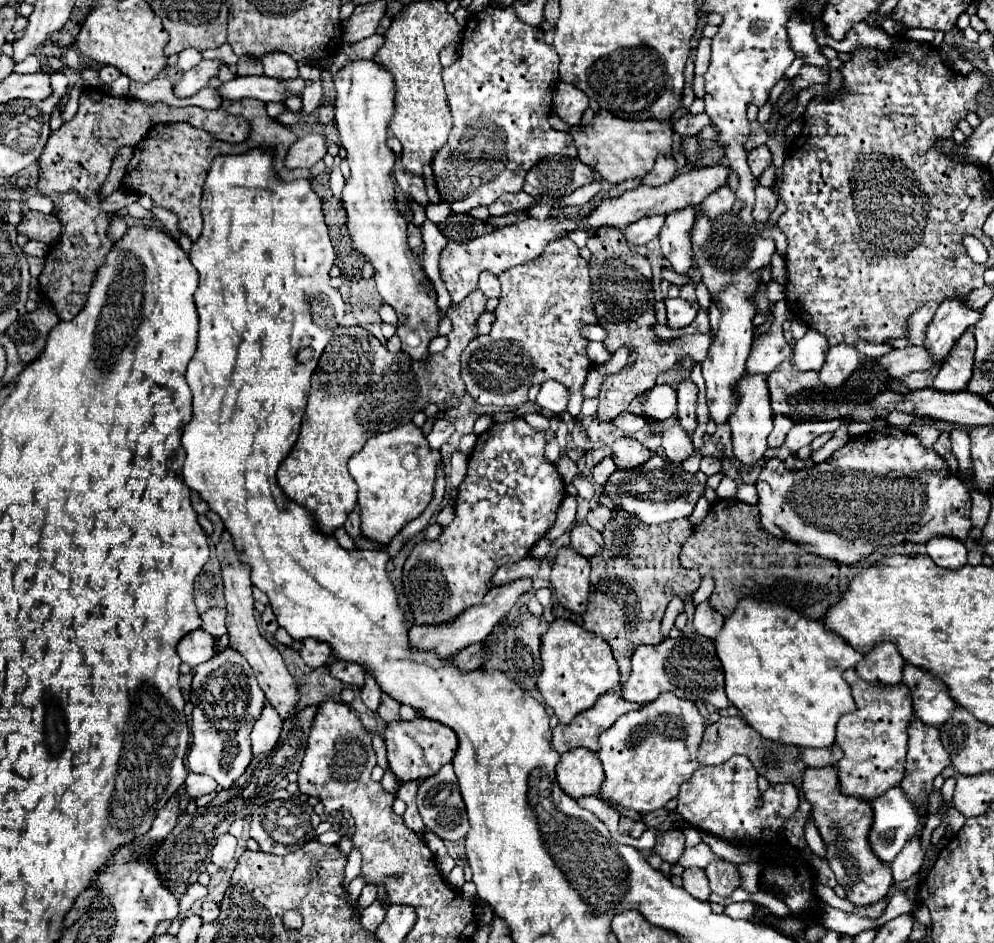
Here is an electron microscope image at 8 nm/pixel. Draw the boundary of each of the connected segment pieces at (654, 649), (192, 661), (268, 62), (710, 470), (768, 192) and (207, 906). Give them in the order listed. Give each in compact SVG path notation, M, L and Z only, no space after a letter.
M680 636L666 638L656 646L640 646L632 654L632 672L630 678L622 684L622 698L628 702L648 704L656 700L662 692L672 692L678 698L692 702L704 700L714 708L728 708L730 700L724 692L724 670L714 652L714 642L704 636Z
M192 630L192 632L188 632L180 640L180 644L178 644L178 656L182 658L182 662L186 662L192 668L196 668L198 664L210 660L216 654L214 642L216 642L216 638L210 636L208 632L204 632L204 630Z
M272 52L268 56L262 56L260 62L264 66L264 74L266 76L278 78L282 82L288 82L288 80L298 78L296 62L288 54L284 54L284 52Z
M702 456L700 470L702 470L706 476L712 476L712 474L716 474L716 472L722 470L722 460L720 460L718 456Z
M758 186L756 188L756 204L754 204L754 220L756 222L766 222L768 216L774 212L776 208L776 194L772 192L772 188L764 188Z
M202 902L202 912L200 912L200 918L202 918L204 922L214 922L214 920L218 918L218 914L220 914L218 904L214 904L214 902Z

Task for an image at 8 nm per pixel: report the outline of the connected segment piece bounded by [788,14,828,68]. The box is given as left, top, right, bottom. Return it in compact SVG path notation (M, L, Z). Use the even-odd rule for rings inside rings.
M794 14L788 22L788 36L792 42L792 48L798 56L804 56L806 64L828 68L828 60L820 54L820 46L814 40L812 24L804 20L802 14Z

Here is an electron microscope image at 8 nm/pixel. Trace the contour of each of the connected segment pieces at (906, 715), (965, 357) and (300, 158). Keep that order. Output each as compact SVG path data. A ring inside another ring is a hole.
M854 668L844 672L846 682L852 688L856 702L856 712L844 714L836 726L836 742L832 748L802 748L800 758L806 766L822 768L832 766L838 760L838 782L840 790L862 800L872 800L882 796L888 788L898 786L904 778L906 766L906 742L908 742L908 724L912 718L912 700L908 696L908 686L892 684L892 688L880 688L880 684L868 684L860 680ZM842 748L842 750L840 750ZM844 752L844 756L842 756Z
M966 330L960 340L956 340L952 352L942 362L938 376L934 378L934 388L944 392L958 392L966 390L966 384L972 378L972 364L974 364L974 350L976 340L970 330Z
M310 132L300 140L296 140L296 144L292 144L286 156L286 168L288 170L312 168L318 160L324 158L324 154L326 154L326 138L322 134Z

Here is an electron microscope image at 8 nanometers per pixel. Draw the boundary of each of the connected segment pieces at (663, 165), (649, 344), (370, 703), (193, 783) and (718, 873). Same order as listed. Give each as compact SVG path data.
M658 154L654 168L642 178L642 184L648 186L660 186L662 182L668 182L676 176L678 168L676 168L676 160L672 154Z
M592 228L592 232L588 232L586 246L592 252L588 260L592 276L592 308L596 312L598 324L606 330L604 346L608 346L608 352L612 354L620 346L626 346L636 356L632 366L622 368L618 374L606 376L602 382L596 416L602 422L612 422L618 414L622 414L628 408L632 398L654 388L656 378L668 372L678 360L690 358L692 362L702 362L712 344L712 334L692 334L674 338L670 342L660 342L660 338L654 334L654 326L658 322L654 310L650 260L630 250L620 228Z
M366 672L366 684L364 684L364 688L360 690L360 698L362 698L362 702L366 704L368 710L372 710L372 712L378 710L378 702L380 702L380 688L378 688L376 680L372 678L372 674L368 674L368 672Z
M190 772L188 778L185 780L184 788L186 788L186 798L188 798L188 802L194 802L194 800L198 800L200 796L218 790L218 784L216 784L212 778L204 778L204 776L198 776L198 774Z
M716 860L706 866L706 876L710 882L710 890L720 896L730 896L740 886L738 868L732 862Z

